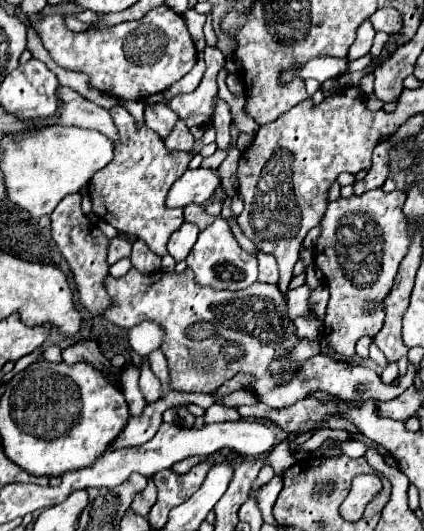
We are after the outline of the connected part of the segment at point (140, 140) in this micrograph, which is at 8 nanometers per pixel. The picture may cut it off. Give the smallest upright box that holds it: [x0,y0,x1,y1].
[88,105,192,255]

